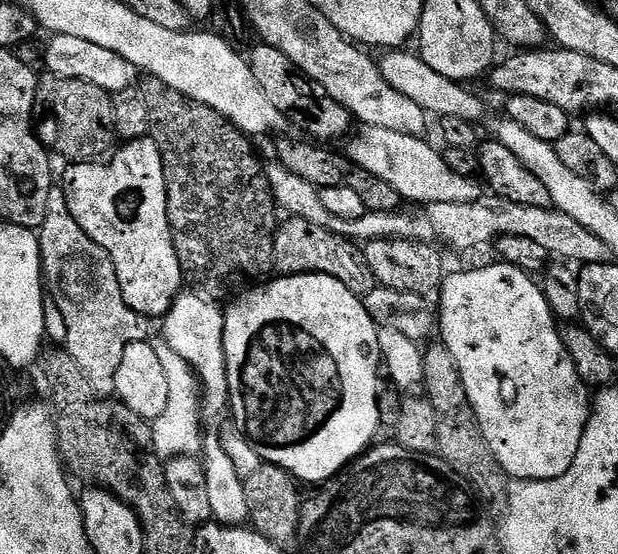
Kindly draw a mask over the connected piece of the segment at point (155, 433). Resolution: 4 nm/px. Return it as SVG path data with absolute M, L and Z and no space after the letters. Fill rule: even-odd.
M163 339L153 343L155 353L162 364L163 373L167 378L168 403L167 409L152 422L152 450L158 458L169 460L175 456L198 456L203 449L203 432L201 433L201 390L200 382L191 368Z

